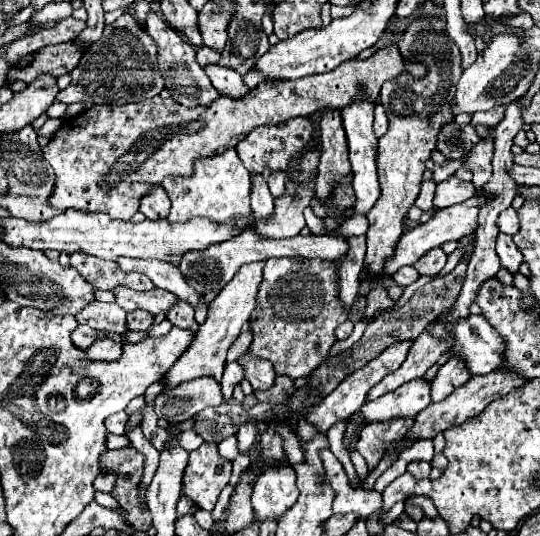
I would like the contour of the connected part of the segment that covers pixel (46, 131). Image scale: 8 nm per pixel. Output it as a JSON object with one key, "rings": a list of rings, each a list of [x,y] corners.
{"rings":[[[52,118],[46,120],[43,126],[39,129],[37,134],[42,137],[50,138],[52,134],[55,134],[61,125],[63,125],[64,119]]]}

